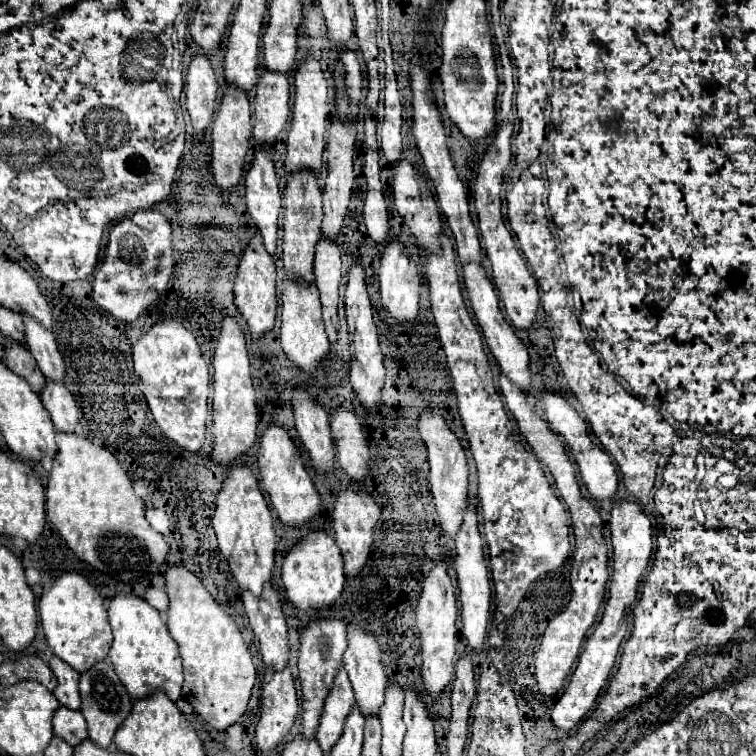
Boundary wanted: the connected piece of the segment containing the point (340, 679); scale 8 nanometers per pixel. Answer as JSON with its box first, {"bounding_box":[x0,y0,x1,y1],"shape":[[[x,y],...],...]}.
{"bounding_box":[317,666,355,752],"shape":[[[341,666],[335,676],[335,684],[325,700],[319,728],[317,728],[317,742],[323,752],[329,752],[331,746],[339,740],[345,718],[351,712],[353,704],[355,704],[355,696],[351,692],[351,682],[347,680],[347,672]]]}

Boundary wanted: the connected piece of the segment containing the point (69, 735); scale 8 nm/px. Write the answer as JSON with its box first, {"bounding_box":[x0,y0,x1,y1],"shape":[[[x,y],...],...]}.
{"bounding_box":[53,706,87,748],"shape":[[[61,706],[53,716],[53,730],[59,738],[63,738],[71,748],[81,744],[87,738],[87,724],[81,712],[69,710]]]}

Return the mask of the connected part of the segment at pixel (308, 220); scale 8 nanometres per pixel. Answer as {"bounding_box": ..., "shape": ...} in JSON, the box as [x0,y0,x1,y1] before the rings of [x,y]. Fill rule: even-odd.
{"bounding_box":[283,172,323,282],"shape":[[[295,172],[295,176],[289,176],[283,194],[283,264],[287,276],[303,278],[305,282],[313,280],[313,256],[321,236],[321,220],[323,202],[319,178],[313,172]]]}

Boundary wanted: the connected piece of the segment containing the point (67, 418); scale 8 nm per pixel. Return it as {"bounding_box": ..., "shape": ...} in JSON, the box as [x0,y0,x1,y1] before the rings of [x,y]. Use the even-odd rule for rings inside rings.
{"bounding_box":[41,380,79,432],"shape":[[[47,380],[47,386],[41,394],[41,402],[47,408],[57,432],[75,432],[75,426],[79,422],[79,408],[65,384],[55,384]]]}

